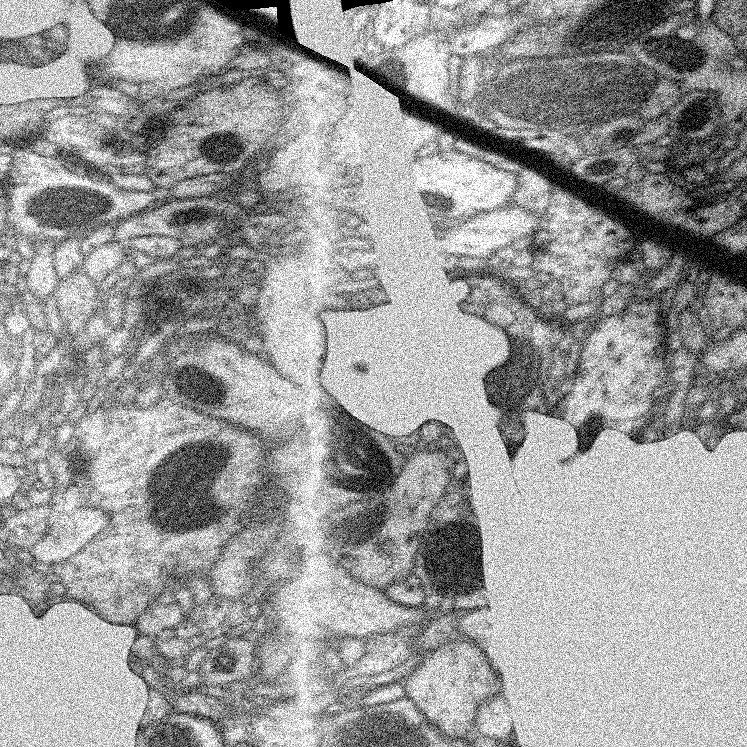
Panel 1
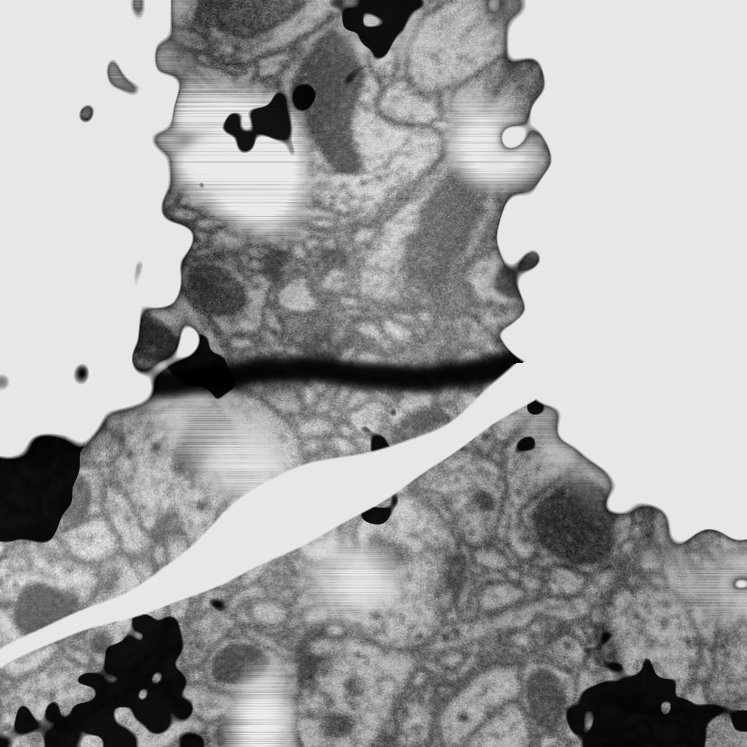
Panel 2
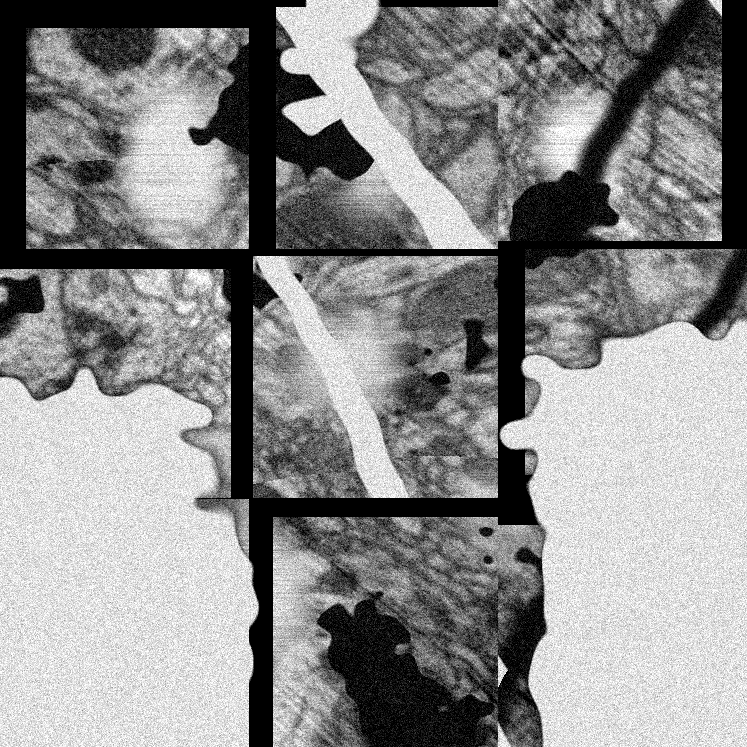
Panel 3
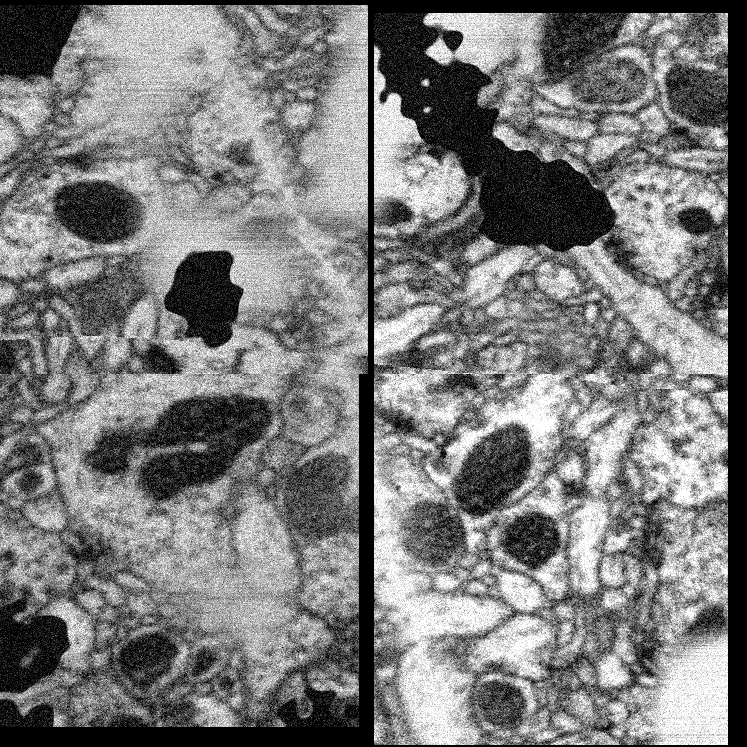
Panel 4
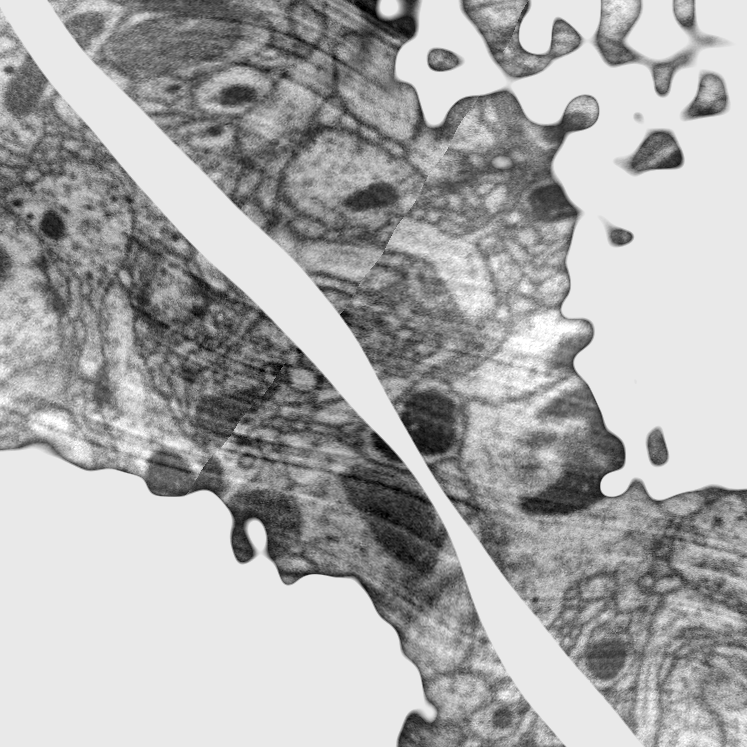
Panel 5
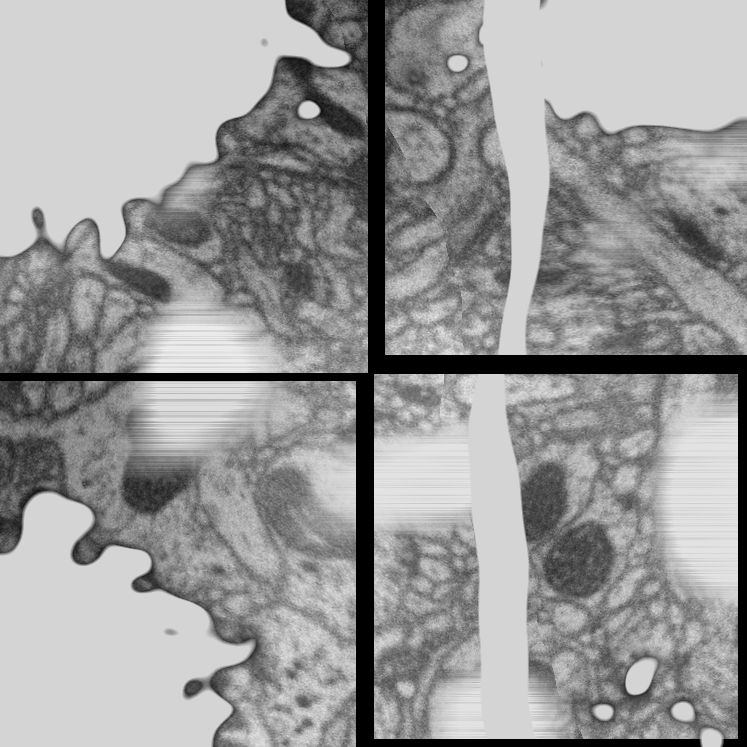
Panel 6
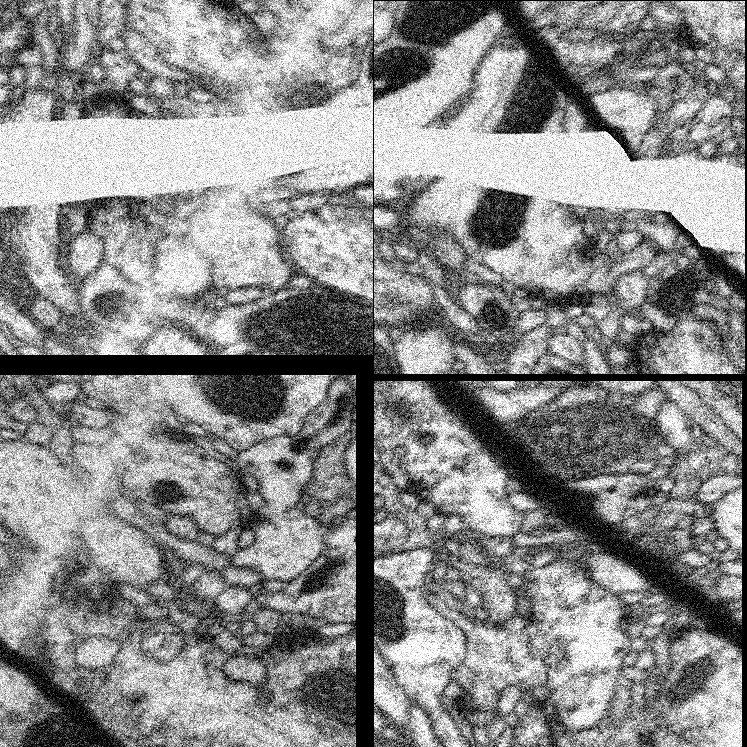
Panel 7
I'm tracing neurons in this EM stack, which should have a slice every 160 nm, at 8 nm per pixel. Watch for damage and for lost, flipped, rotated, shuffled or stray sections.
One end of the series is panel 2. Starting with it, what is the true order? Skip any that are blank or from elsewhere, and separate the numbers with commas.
2, 6, 4, 5, 1, 3, 7

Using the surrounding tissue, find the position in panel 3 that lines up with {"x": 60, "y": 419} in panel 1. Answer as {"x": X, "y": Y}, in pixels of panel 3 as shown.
{"x": 493, "y": 682}

